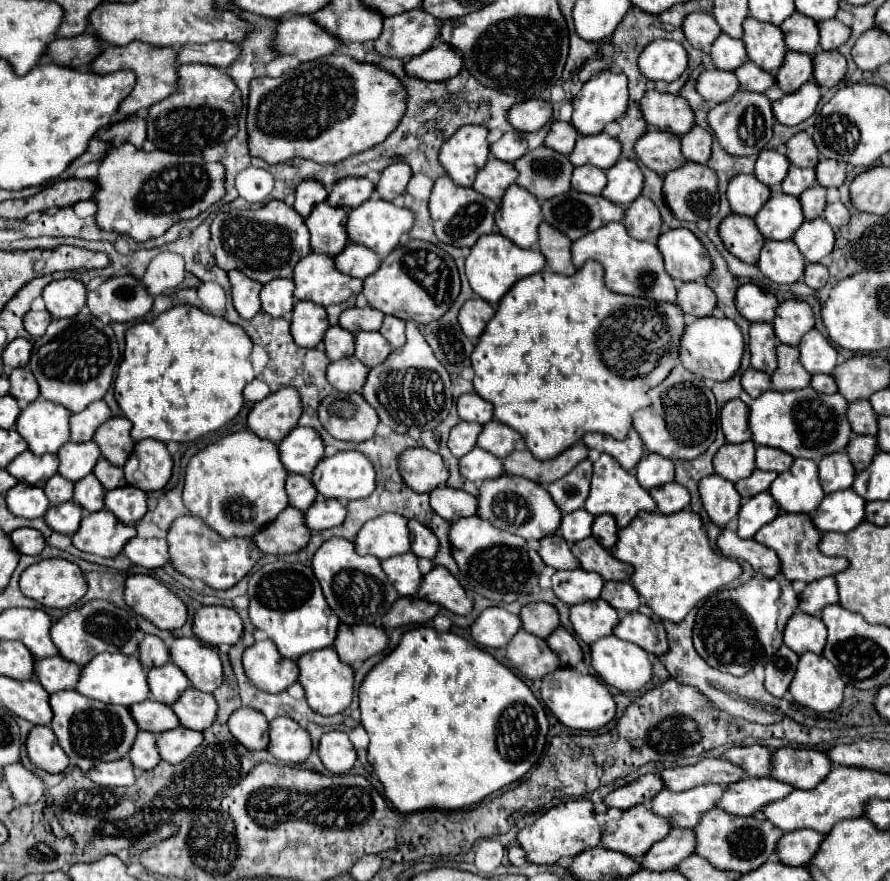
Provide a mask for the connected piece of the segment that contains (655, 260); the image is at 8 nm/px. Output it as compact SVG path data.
M608 223L572 243L572 259L576 267L582 267L588 259L604 265L606 287L620 295L648 297L654 301L676 301L676 287L672 277L664 269L662 255L654 243L636 241L626 233L624 223Z

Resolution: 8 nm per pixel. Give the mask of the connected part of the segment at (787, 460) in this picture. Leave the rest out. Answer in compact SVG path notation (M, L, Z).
M756 447L756 467L762 471L788 471L788 467L792 465L792 455L780 451L780 449L772 449L772 447Z

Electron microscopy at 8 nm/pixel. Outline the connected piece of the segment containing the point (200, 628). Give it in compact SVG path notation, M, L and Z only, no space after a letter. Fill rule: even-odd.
M200 607L194 615L194 633L208 645L234 645L240 641L242 631L244 623L230 607Z

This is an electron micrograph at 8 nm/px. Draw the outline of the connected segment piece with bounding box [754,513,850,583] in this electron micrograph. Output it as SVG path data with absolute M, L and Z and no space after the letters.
M780 513L772 523L764 525L758 533L756 533L756 541L774 549L776 555L782 561L782 575L790 581L816 581L822 579L826 575L836 575L840 571L844 571L850 563L846 557L826 557L822 555L822 551L818 549L822 533L816 529L816 525L812 523L810 515L800 515L800 513Z

